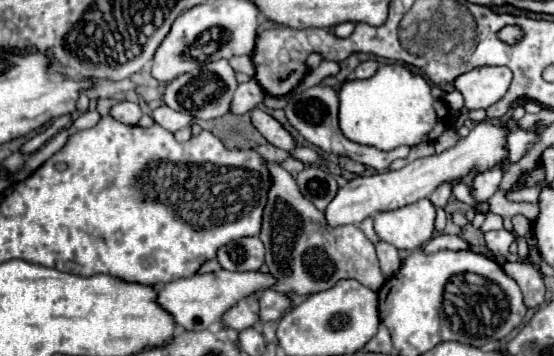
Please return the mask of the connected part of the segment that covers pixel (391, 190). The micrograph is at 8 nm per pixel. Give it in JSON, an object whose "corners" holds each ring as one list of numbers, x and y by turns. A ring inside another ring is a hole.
{"corners":[[478,122,466,138,458,140,456,146,452,146,450,150,446,150,442,154,434,154,428,158,408,162,402,170,388,170,382,174,372,174,372,176,356,176,344,188,340,188,336,192,334,200,326,206,326,210,324,210,326,224,332,228,346,226,346,224,358,226,364,218,374,216,376,212,398,210,406,204,426,198,442,182,462,180,472,168,476,172,482,172,486,168,500,166,500,162,506,158,506,148,504,148,506,134,508,134,508,130,498,124]]}

